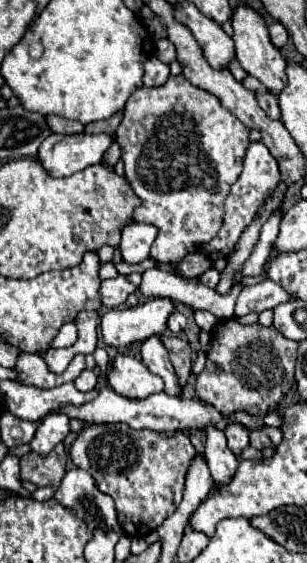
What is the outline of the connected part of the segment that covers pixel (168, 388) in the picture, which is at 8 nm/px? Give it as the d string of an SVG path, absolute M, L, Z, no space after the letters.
M149 337L147 341L143 341L141 355L143 355L143 363L147 365L147 369L165 381L163 391L167 395L181 395L183 393L183 387L179 385L179 377L167 357L167 349L159 343L159 337Z

